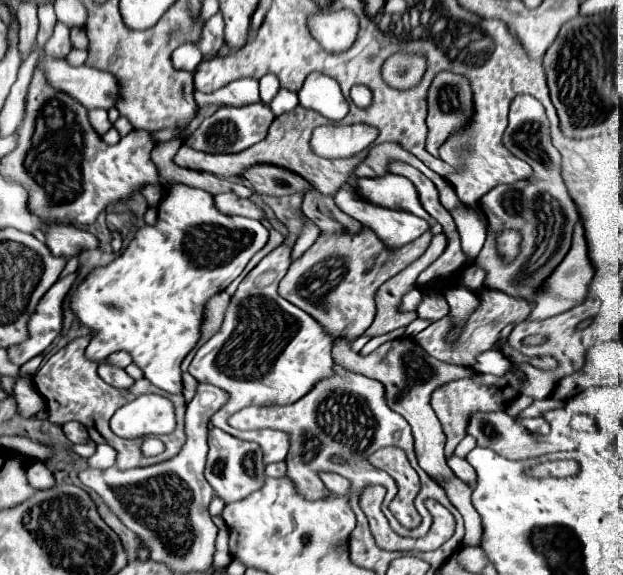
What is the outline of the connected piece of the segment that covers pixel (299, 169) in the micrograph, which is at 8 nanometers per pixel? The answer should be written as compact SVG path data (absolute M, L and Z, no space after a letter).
M295 106L293 112L281 114L273 120L269 134L265 140L253 144L251 148L237 152L237 154L207 154L207 152L197 152L189 146L181 146L175 162L181 168L191 168L191 170L203 170L203 172L211 172L223 178L231 178L231 176L241 176L249 166L255 166L257 162L269 162L273 166L281 166L285 170L293 170L295 174L301 174L301 178L305 178L317 192L321 194L335 194L351 176L351 172L355 170L355 166L367 156L367 150L351 156L351 158L339 158L339 160L327 160L317 156L311 148L309 148L309 138L313 128L317 128L319 124L331 124L329 120L325 120L319 112L315 110L307 110L303 106Z

